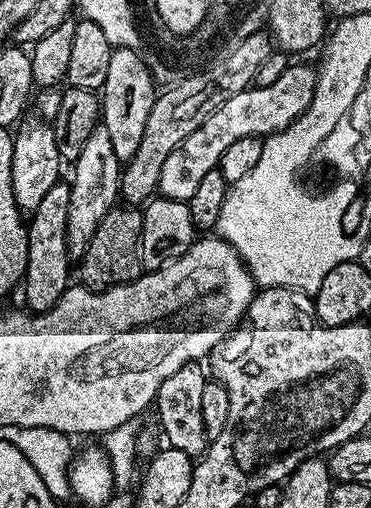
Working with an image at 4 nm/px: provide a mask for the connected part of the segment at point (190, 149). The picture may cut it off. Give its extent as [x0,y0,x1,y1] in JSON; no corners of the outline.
[159,65,316,201]

